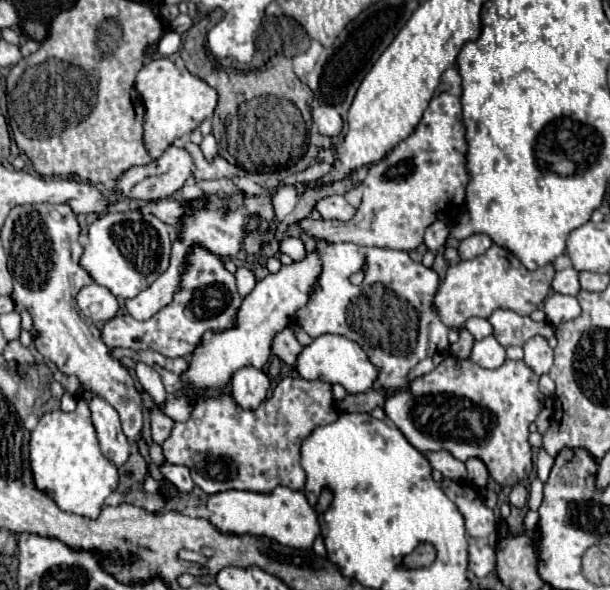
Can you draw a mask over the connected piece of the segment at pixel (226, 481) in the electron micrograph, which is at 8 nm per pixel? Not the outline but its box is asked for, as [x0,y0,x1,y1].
[162,378,338,494]

